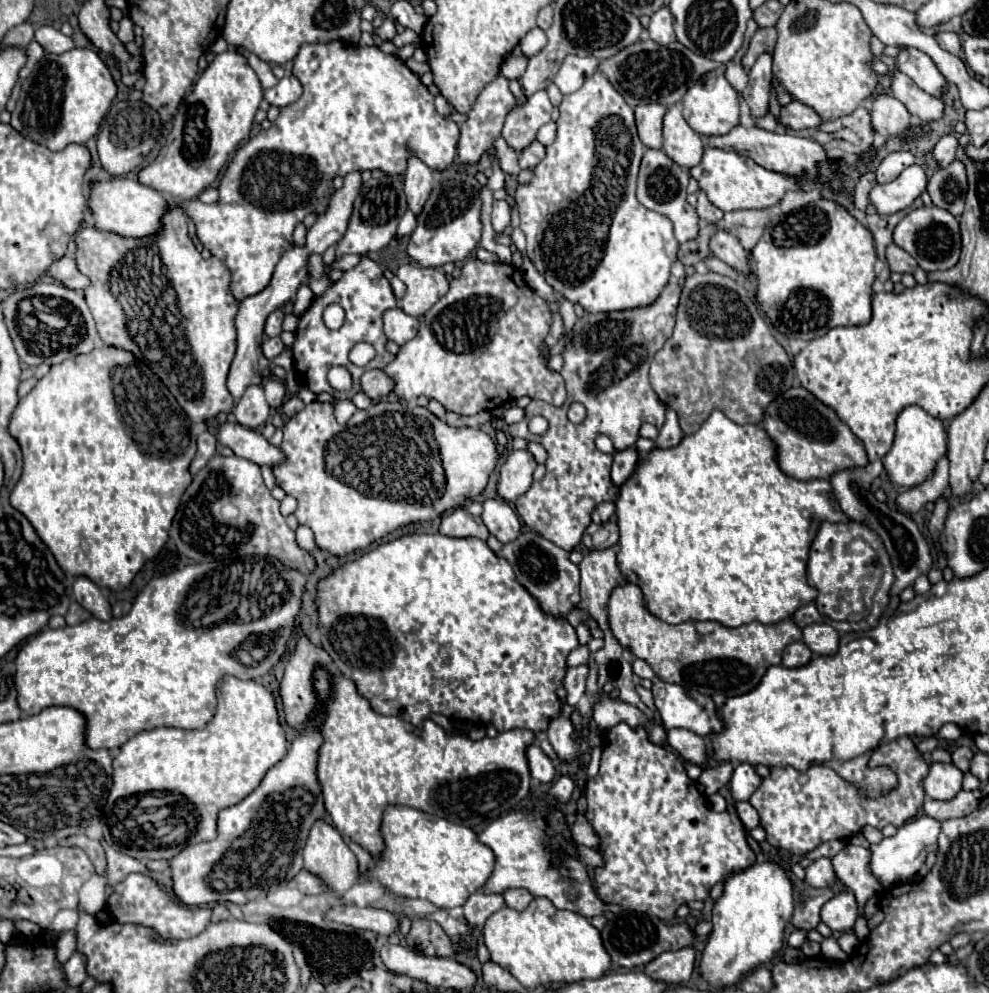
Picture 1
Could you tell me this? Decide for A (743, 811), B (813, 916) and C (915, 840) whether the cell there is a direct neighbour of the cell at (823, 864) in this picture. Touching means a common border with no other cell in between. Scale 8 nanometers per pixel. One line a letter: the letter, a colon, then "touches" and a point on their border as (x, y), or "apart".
A: apart
B: touches (818, 887)
C: apart

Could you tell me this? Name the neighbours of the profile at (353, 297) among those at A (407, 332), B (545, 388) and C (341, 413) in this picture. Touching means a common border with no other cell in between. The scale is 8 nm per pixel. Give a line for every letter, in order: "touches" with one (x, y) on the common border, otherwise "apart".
A: touches (382, 323)
B: touches (390, 361)
C: touches (344, 399)

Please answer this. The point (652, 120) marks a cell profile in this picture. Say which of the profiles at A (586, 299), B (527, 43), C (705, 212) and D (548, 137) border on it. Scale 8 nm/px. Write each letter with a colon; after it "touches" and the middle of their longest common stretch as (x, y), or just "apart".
A: touches (637, 130)
B: apart
C: apart
D: apart

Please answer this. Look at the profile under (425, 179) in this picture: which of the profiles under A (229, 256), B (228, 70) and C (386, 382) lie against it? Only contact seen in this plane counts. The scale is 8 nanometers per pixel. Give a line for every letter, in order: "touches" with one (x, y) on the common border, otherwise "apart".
A: touches (421, 161)
B: apart
C: apart

